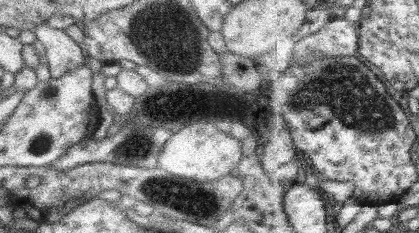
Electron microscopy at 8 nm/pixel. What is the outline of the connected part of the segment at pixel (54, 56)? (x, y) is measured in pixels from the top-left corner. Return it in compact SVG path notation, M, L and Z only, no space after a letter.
M44 23L35 27L32 33L44 47L43 64L48 67L49 81L84 65L80 45L73 42L63 30L53 29Z

